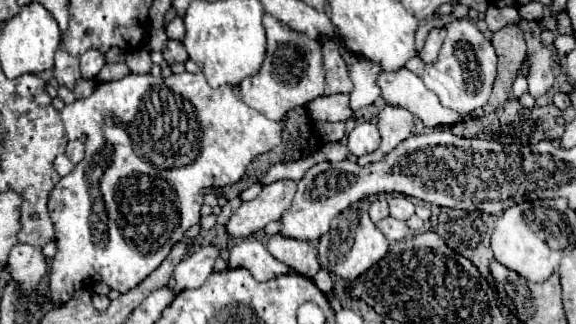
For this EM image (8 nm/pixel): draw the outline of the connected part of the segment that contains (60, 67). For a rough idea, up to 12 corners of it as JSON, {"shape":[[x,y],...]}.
{"shape":[[60,45],[54,77],[60,85],[74,89],[80,79],[78,57]]}

